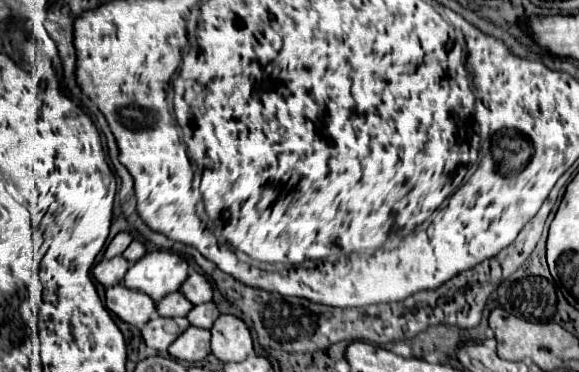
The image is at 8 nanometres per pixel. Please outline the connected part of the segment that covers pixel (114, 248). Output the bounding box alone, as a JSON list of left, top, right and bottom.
[104,231,132,259]

